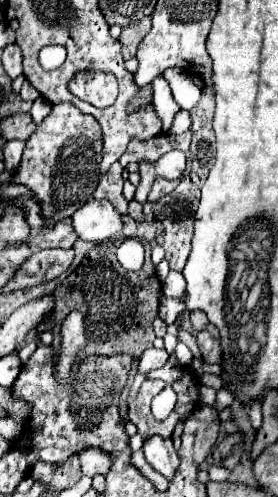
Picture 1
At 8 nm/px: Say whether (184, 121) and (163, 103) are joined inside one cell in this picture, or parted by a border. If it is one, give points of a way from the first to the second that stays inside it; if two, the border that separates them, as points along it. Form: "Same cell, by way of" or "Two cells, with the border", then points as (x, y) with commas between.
Two cells, with the border (167, 134), (167, 132), (172, 128), (176, 115), (181, 110)

